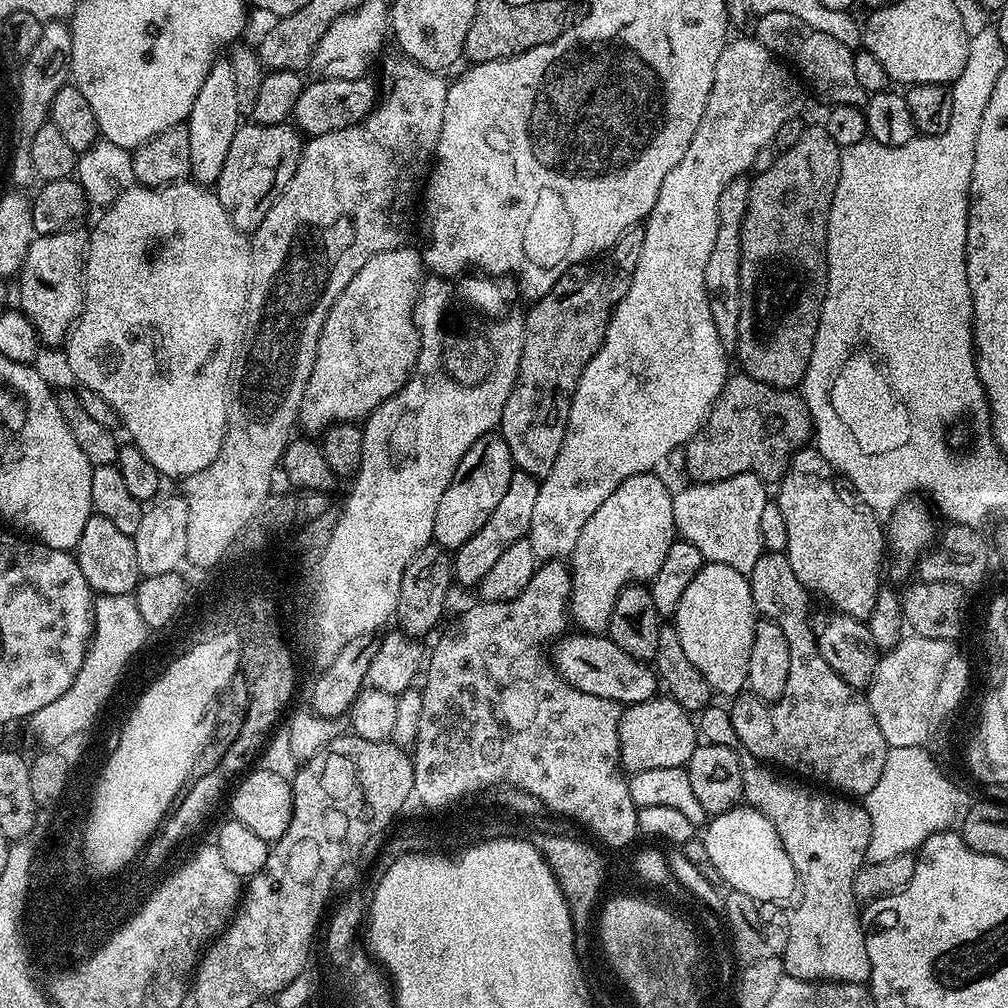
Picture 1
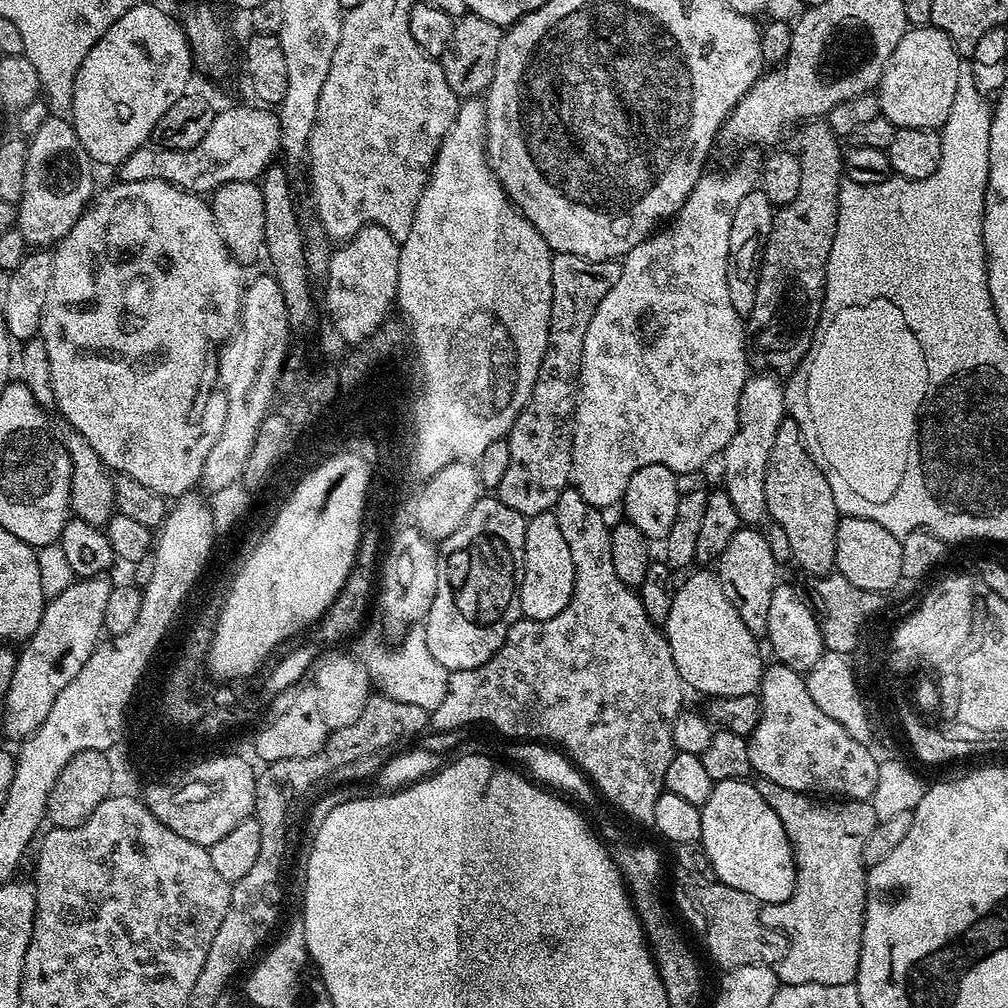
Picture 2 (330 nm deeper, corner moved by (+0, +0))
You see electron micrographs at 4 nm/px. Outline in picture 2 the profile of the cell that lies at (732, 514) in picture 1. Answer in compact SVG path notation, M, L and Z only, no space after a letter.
M752 374L748 379L744 381L742 390L740 391L740 397L738 398L738 414L739 420L736 422L736 432L730 438L730 442L725 446L722 453L722 459L724 459L724 485L722 485L723 491L730 498L730 502L734 502L734 510L738 510L741 521L748 526L756 526L761 522L760 519L765 519L768 507L766 506L766 466L768 465L768 459L770 458L770 450L774 447L774 434L778 434L778 426L786 418L786 409L784 406L784 384L781 383L775 375L772 374Z

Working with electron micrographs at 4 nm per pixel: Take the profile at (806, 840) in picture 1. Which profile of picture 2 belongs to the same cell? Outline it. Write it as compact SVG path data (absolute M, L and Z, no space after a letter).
M760 778L755 781L758 794L778 814L782 830L792 844L792 857L796 863L796 885L792 896L780 904L764 904L760 909L762 923L776 928L788 936L789 949L780 964L775 966L776 978L781 985L821 984L838 986L850 984L856 979L860 961L860 943L864 929L864 907L868 901L868 877L862 862L862 846L870 838L870 830L878 823L876 812L867 800L843 798L817 798L807 792L786 790L778 782Z

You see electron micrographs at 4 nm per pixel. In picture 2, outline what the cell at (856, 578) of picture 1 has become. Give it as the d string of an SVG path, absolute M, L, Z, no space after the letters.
M785 418L778 426L778 434L774 434L774 447L766 466L766 506L771 523L786 530L794 564L812 578L829 575L836 566L836 535L841 515L826 474L808 453L798 422L790 418Z

